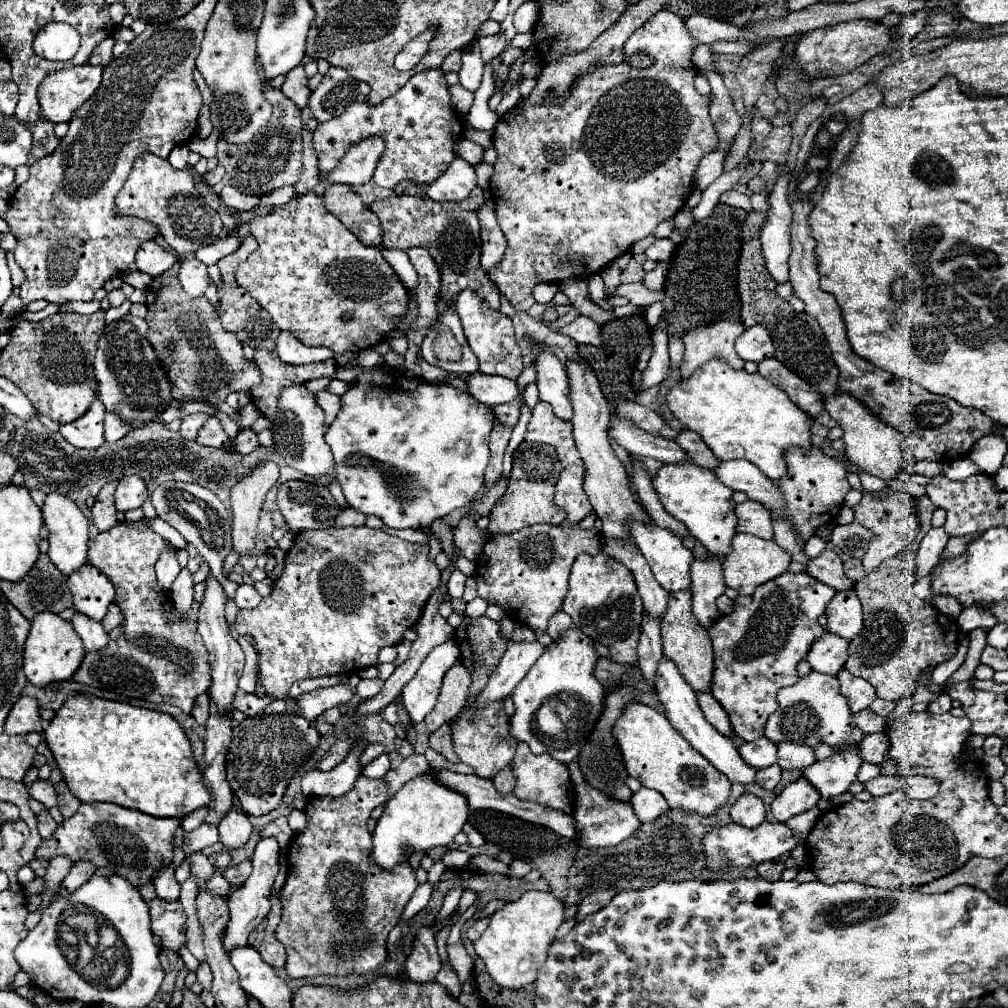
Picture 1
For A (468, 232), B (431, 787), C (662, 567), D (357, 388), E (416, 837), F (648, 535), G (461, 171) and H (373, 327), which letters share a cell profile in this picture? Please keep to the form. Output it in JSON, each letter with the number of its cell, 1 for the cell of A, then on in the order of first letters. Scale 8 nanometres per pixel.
{"A":1,"B":2,"C":3,"D":4,"E":2,"F":3,"G":5,"H":6}

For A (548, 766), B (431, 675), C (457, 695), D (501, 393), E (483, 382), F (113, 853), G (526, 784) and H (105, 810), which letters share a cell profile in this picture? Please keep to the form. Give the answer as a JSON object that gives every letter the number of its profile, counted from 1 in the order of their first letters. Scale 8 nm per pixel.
{"A":1,"B":2,"C":3,"D":4,"E":4,"F":5,"G":1,"H":5}

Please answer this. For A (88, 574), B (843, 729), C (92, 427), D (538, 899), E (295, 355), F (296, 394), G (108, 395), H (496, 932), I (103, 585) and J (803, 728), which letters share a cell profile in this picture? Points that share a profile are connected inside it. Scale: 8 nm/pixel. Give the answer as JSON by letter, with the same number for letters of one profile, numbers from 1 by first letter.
{"A":1,"B":2,"C":3,"D":4,"E":5,"F":6,"G":7,"H":4,"I":1,"J":2}

